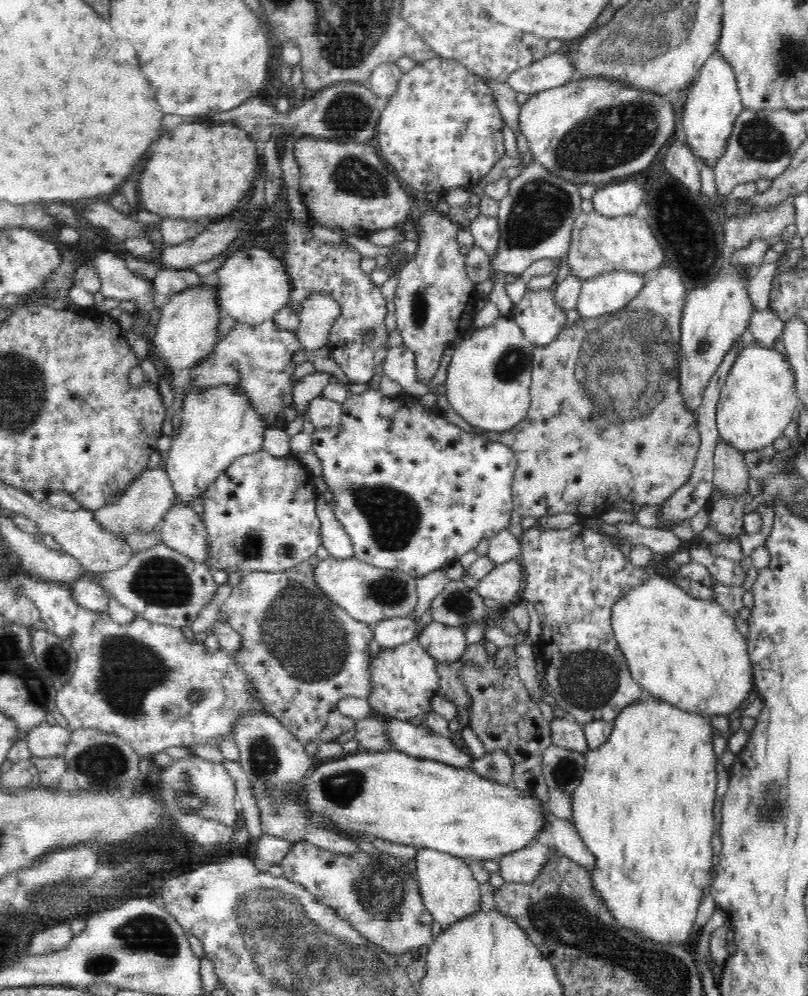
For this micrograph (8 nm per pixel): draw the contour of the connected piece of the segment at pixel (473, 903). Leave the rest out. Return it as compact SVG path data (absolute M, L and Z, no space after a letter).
M418 849L416 879L422 904L430 912L437 931L450 928L455 922L466 920L480 910L480 884L474 879L464 860L431 849Z

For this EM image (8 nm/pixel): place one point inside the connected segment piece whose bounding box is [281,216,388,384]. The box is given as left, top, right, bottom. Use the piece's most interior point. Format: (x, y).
(313, 267)

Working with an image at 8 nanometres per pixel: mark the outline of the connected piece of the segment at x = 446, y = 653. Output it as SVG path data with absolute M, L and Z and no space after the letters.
M433 620L420 630L417 638L426 652L437 662L456 662L466 650L465 631Z

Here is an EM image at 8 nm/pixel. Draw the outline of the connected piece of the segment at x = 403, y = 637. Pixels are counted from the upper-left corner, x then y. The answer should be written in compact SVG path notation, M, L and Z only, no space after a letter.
M408 614L403 618L390 618L378 622L373 626L374 638L382 649L395 649L405 642L415 638L417 620Z

